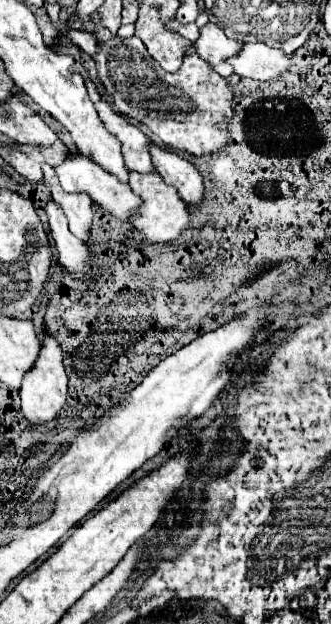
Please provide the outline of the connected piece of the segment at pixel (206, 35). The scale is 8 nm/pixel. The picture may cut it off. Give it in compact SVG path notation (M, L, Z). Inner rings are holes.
M207 23L199 29L199 39L193 43L193 47L201 59L205 59L209 65L217 65L235 55L241 49L241 41L229 39L213 23Z

